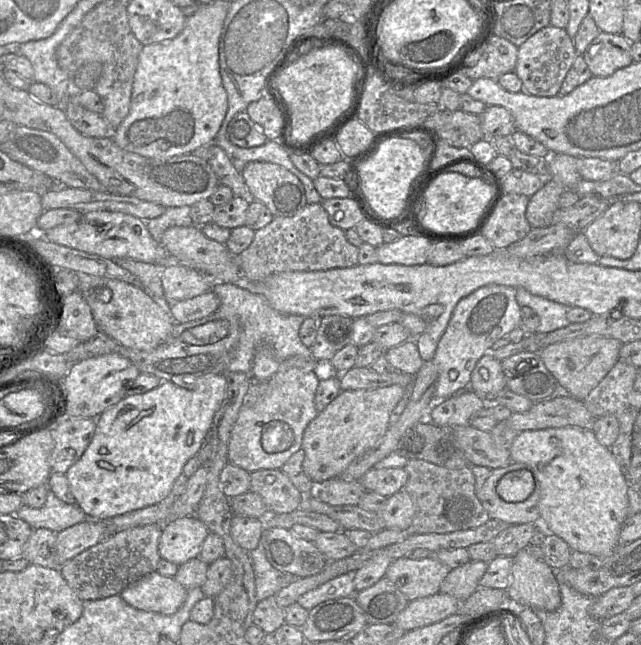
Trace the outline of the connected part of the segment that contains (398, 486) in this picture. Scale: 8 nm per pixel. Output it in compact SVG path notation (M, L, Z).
M372 467L359 481L365 491L375 492L387 498L404 488L407 473L404 468L376 469Z

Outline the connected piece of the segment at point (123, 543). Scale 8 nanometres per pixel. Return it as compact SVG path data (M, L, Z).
M149 524L117 532L61 565L60 573L82 601L118 595L132 583L157 570L161 560L158 544L163 527Z

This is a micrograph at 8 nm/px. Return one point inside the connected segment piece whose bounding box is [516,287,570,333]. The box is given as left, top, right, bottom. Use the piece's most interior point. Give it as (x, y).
(553, 315)

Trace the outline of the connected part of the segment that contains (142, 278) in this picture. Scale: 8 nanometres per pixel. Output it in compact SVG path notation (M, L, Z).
M131 258L111 259L137 277L140 286L169 313L169 303L164 297L162 274L166 263L145 263Z

